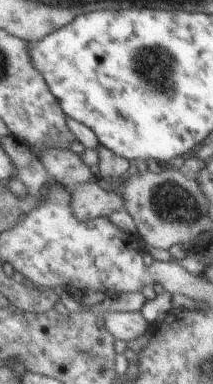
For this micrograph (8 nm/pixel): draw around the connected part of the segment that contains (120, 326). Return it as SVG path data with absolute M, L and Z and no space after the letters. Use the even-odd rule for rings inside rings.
M98 312L102 319L105 328L112 333L114 339L120 339L126 343L130 339L136 339L144 335L144 332L150 330L156 324L151 325L148 323L140 312Z

